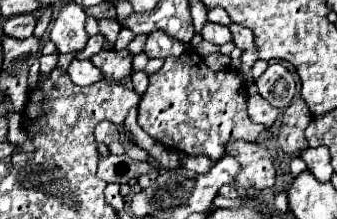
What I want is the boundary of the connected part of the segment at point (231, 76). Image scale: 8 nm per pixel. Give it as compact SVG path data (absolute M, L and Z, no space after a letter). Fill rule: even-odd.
M189 50L181 58L169 56L159 72L149 76L149 86L139 104L139 126L157 142L171 150L181 150L187 156L209 156L221 160L229 140L255 142L265 130L263 124L253 124L247 114L247 86L243 78L225 68L213 72L205 66L203 58Z

